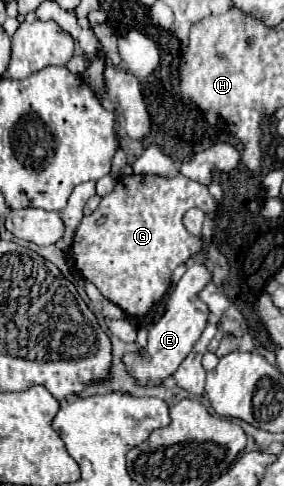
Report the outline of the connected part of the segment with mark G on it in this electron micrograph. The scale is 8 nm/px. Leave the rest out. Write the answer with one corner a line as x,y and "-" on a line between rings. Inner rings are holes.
181,173
177,177
159,177
159,175
119,177
115,189
101,199
99,207
89,217
83,217
83,221
75,231
73,255
79,271
83,273
83,277
95,283
95,287
103,293
103,297
119,305
127,315
135,317
147,315
153,309
153,305
165,297
171,285
173,269
185,263
195,253
199,253
203,247
201,237
191,235
183,225
183,215
193,207
201,207
207,213
207,217
215,217
219,203
211,197
207,185
191,181
-
97,217
105,217
105,223
97,225
95,223

